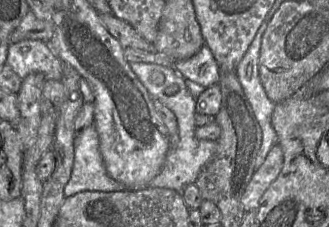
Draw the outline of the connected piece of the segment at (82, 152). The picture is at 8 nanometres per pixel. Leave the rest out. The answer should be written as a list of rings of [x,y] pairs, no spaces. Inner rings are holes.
[[[94,124],[74,136],[74,161],[68,183],[64,188],[66,197],[81,191],[123,191],[127,188],[112,179],[105,168],[100,153],[99,136]]]

